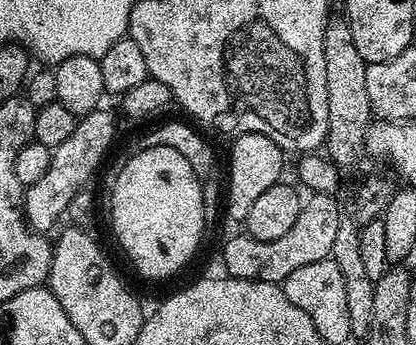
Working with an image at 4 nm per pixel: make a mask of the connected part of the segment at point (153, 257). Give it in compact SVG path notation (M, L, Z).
M152 146L146 150L137 150L125 162L121 171L116 171L116 182L111 186L113 199L109 202L109 214L113 217L113 234L119 245L125 249L133 266L145 278L169 278L177 274L193 258L197 245L201 242L201 233L207 229L205 220L205 201L199 180L175 152L175 148Z

